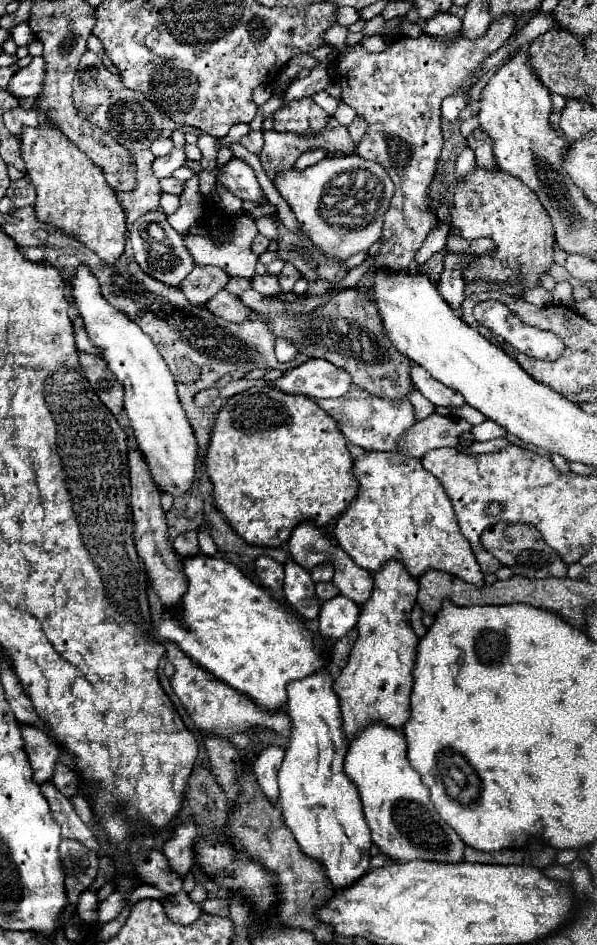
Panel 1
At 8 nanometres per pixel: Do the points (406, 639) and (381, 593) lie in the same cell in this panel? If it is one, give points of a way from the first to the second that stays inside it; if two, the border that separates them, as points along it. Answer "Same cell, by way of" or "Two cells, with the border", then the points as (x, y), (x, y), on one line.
Same cell, by way of (392, 617)

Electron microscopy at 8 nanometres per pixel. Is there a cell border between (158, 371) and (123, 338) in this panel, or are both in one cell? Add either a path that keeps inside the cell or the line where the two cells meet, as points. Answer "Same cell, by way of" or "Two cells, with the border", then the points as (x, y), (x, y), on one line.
Same cell, by way of (142, 353)

